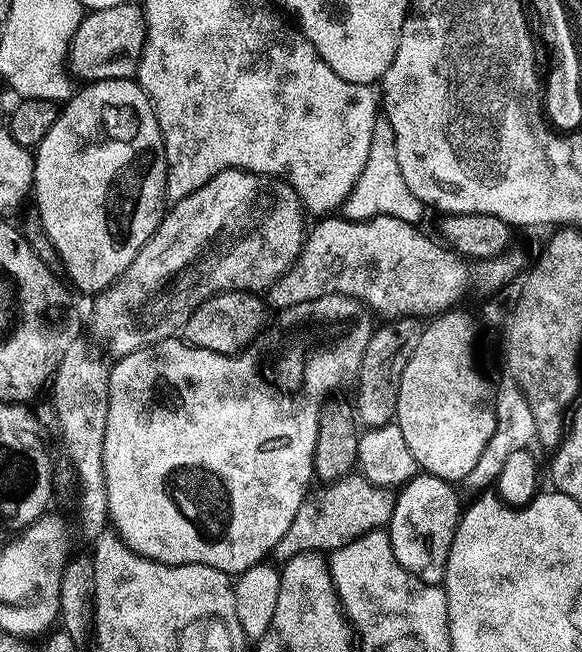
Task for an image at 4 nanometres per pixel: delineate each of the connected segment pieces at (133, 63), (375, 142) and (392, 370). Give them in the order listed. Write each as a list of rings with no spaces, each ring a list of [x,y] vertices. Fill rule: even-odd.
[[[125,2],[122,6],[89,11],[68,48],[67,69],[71,77],[80,82],[131,79],[139,71],[145,38],[144,9],[137,3]]]
[[[377,119],[374,138],[370,142],[370,158],[366,158],[366,166],[342,212],[349,220],[372,220],[376,216],[389,216],[407,224],[421,223],[420,215],[426,212],[426,208],[418,198],[414,198],[410,186],[406,186],[406,178],[402,178],[402,169],[398,166],[398,146],[394,142],[394,130],[388,120]]]
[[[415,316],[392,318],[385,324],[388,324],[385,328],[377,327],[373,331],[358,377],[360,390],[356,400],[354,399],[354,407],[359,423],[365,429],[393,423],[398,406],[398,386],[402,382],[402,370],[406,370],[406,362],[410,362],[418,342],[422,342],[426,329],[425,321]]]

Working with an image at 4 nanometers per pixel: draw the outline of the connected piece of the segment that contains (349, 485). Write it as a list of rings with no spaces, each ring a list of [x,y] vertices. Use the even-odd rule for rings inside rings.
[[[359,474],[343,476],[341,480],[325,487],[324,492],[309,495],[298,506],[298,514],[294,514],[294,522],[290,522],[286,534],[276,544],[274,556],[283,562],[303,552],[328,554],[343,544],[360,536],[364,532],[383,529],[392,519],[392,511],[396,505],[396,496],[387,488],[379,488],[371,484]]]

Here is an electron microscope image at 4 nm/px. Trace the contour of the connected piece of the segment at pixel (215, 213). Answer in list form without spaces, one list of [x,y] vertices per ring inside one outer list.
[[[227,168],[224,172],[219,172],[217,176],[210,178],[210,182],[206,182],[206,186],[194,190],[194,194],[190,194],[186,198],[175,201],[171,208],[165,211],[163,218],[160,220],[160,225],[154,230],[152,237],[144,243],[142,250],[134,258],[134,262],[124,271],[120,279],[112,284],[111,288],[95,297],[96,305],[92,308],[92,320],[96,323],[97,330],[104,335],[105,342],[116,351],[115,355],[117,357],[129,356],[131,352],[139,348],[173,339],[177,333],[184,329],[190,314],[194,314],[194,310],[198,310],[198,306],[202,306],[212,296],[219,296],[222,292],[260,294],[263,293],[263,288],[270,287],[269,289],[271,289],[273,286],[279,285],[283,281],[280,279],[283,276],[285,279],[291,273],[293,265],[303,253],[306,241],[304,216],[306,217],[306,209],[303,201],[300,200],[298,193],[284,180],[278,180],[275,176],[260,176],[256,172],[244,172],[240,168]]]

